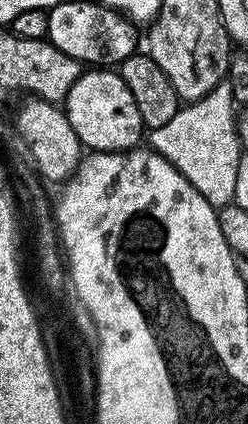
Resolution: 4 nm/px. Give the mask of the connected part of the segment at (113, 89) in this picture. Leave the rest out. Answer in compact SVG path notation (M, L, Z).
M85 69L79 80L69 88L62 109L68 115L81 147L89 151L131 150L141 145L140 133L144 134L146 130L144 121L142 116L138 116L138 108L134 105L134 96L130 96L130 88L122 84L115 69Z

